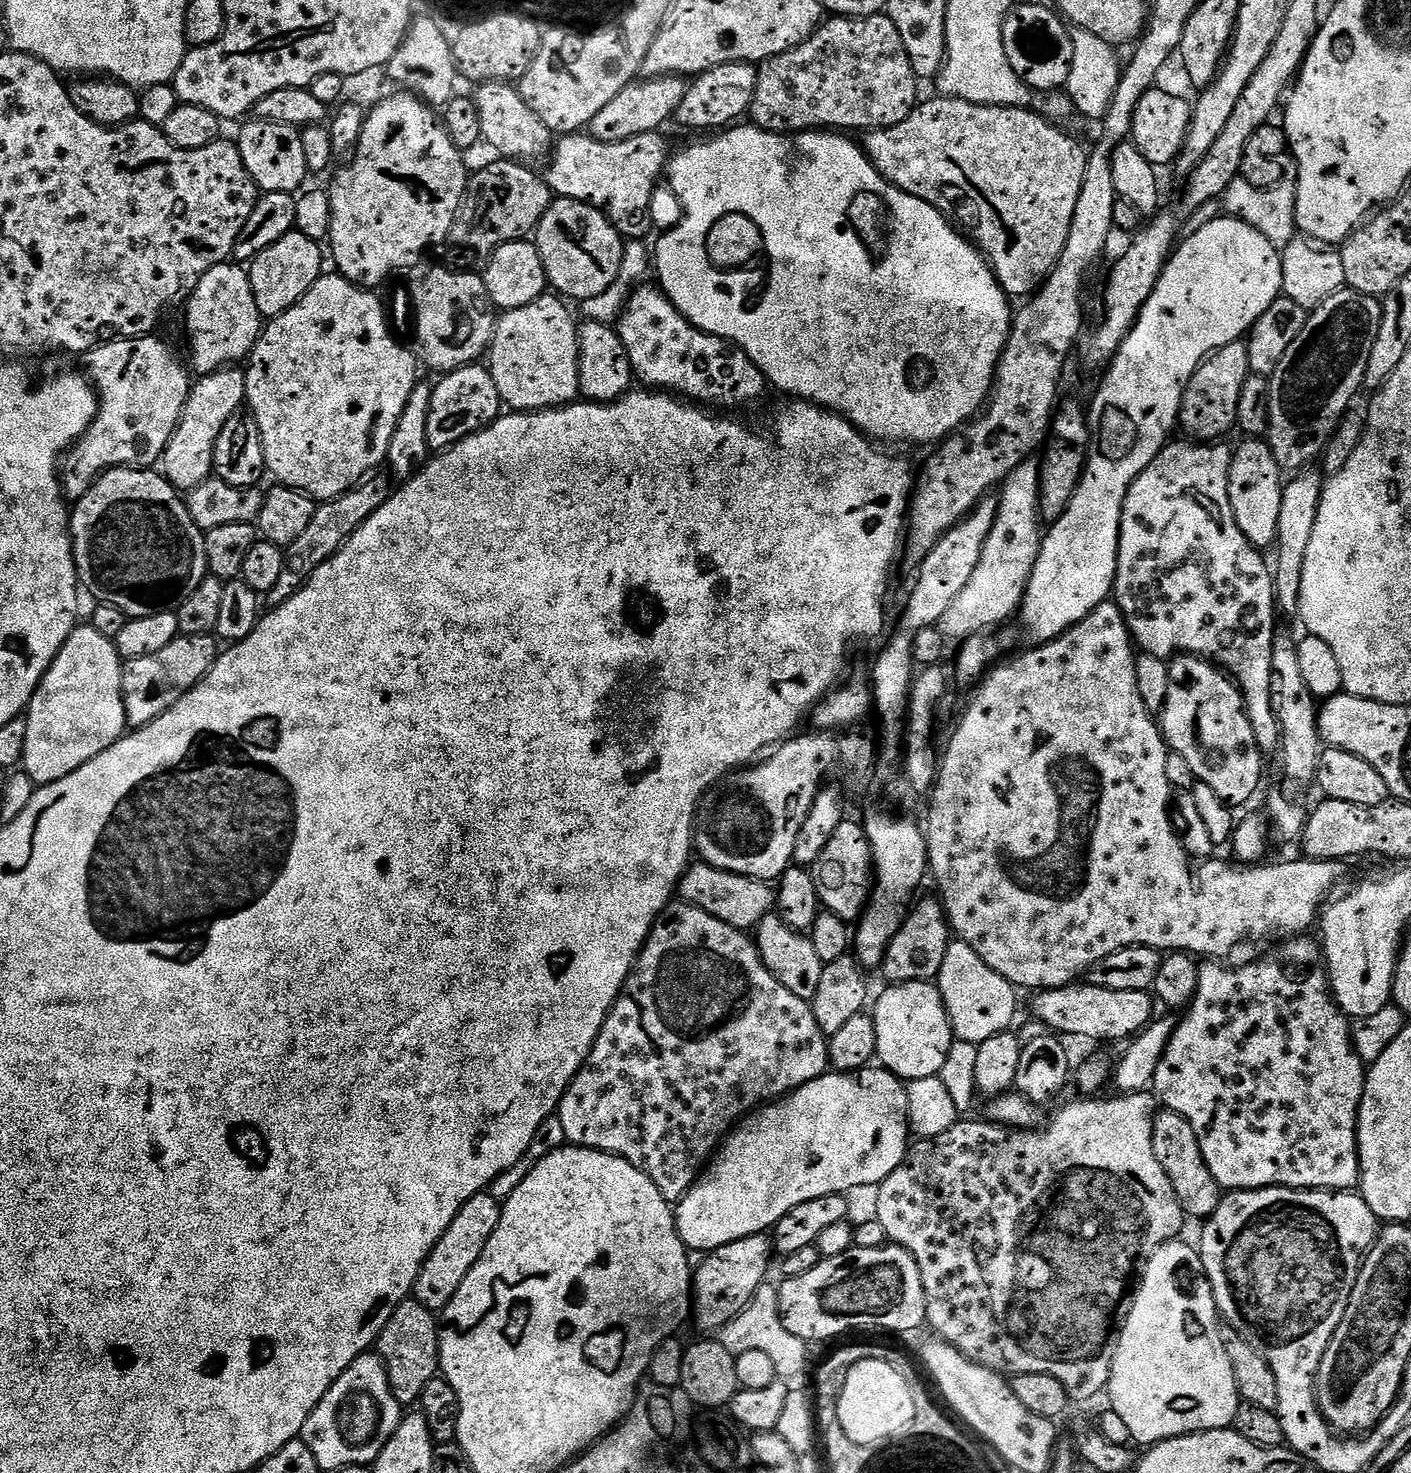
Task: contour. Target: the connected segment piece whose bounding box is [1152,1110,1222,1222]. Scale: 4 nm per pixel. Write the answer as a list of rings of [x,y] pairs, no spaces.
[[[1161,1111],[1152,1122],[1152,1141],[1154,1154],[1162,1170],[1166,1170],[1170,1186],[1174,1186],[1174,1194],[1185,1217],[1192,1219],[1193,1216],[1197,1222],[1207,1220],[1214,1214],[1214,1210],[1218,1210],[1222,1189],[1202,1158],[1202,1150],[1198,1146],[1198,1138],[1194,1138],[1194,1129],[1190,1127],[1190,1122],[1186,1122],[1186,1118],[1182,1118],[1177,1112]]]

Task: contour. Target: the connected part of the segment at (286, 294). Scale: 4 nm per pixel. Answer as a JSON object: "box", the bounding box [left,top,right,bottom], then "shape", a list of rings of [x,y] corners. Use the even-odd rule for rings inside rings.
{"box":[247,230,326,317],"shape":[[[293,230],[282,238],[278,238],[278,242],[274,242],[274,246],[266,246],[266,250],[262,250],[250,261],[247,265],[250,290],[254,290],[254,302],[258,302],[258,310],[261,317],[281,316],[282,313],[290,310],[307,294],[310,286],[314,286],[314,282],[318,282],[320,276],[325,275],[324,256],[326,260],[326,252],[325,249],[323,252],[320,248],[323,248],[321,241],[314,238],[306,238],[306,234]]]}

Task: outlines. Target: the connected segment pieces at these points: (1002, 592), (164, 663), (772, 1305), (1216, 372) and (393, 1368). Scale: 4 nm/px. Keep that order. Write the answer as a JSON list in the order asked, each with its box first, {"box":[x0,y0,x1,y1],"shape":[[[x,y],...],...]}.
[{"box":[937,458,1042,639],"shape":[[[1029,458],[1024,460],[1019,464],[1010,474],[1004,479],[1004,482],[1000,486],[1000,491],[998,494],[998,514],[995,515],[994,526],[991,527],[990,537],[986,538],[986,543],[982,548],[982,555],[978,560],[977,569],[974,570],[970,581],[967,582],[966,586],[963,588],[962,592],[958,594],[958,597],[947,607],[946,612],[939,620],[937,624],[937,631],[943,633],[946,638],[958,638],[961,639],[963,636],[982,634],[986,631],[992,630],[992,627],[1002,623],[1004,620],[1008,619],[1011,615],[1014,616],[1018,611],[1019,607],[1023,604],[1025,590],[1028,588],[1030,574],[1033,573],[1034,562],[1037,561],[1037,556],[1040,553],[1041,542],[1042,542],[1042,528],[1040,532],[1040,526],[1038,524],[1040,520],[1040,465],[1039,461],[1034,458]]]},{"box":[122,636,218,730],"shape":[[[210,636],[176,637],[170,646],[158,650],[158,654],[150,654],[147,658],[134,658],[124,664],[122,674],[122,698],[128,719],[128,728],[135,730],[144,728],[154,722],[166,710],[170,710],[194,685],[204,679],[204,675],[216,664],[218,640]]]},{"box":[718,1282,809,1378],"shape":[[[765,1282],[756,1292],[756,1297],[750,1302],[748,1309],[738,1314],[738,1318],[731,1320],[725,1328],[720,1329],[718,1339],[721,1344],[733,1350],[757,1348],[770,1354],[776,1375],[780,1378],[796,1376],[808,1364],[809,1345],[802,1338],[794,1338],[794,1334],[790,1334],[790,1330],[782,1326],[782,1318],[778,1310],[778,1288],[772,1282]]]},{"box":[1179,340,1250,442],"shape":[[[1235,340],[1232,344],[1222,346],[1203,360],[1184,391],[1180,407],[1179,427],[1184,428],[1185,437],[1196,442],[1220,442],[1228,431],[1236,428],[1238,418],[1238,398],[1242,386],[1250,375],[1250,354],[1244,340]]]},{"box":[374,1298,440,1406],"shape":[[[414,1298],[402,1301],[394,1314],[390,1314],[390,1322],[382,1326],[374,1352],[386,1366],[390,1390],[394,1390],[396,1401],[401,1406],[415,1405],[426,1390],[426,1384],[440,1372],[440,1329],[433,1309],[420,1304]]]}]

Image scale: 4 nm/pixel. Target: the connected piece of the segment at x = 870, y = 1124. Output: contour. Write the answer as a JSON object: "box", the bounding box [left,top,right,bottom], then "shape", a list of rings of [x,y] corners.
{"box":[675,1066,910,1254],"shape":[[[869,1066],[860,1072],[837,1072],[829,1071],[827,1074],[806,1082],[800,1088],[794,1089],[787,1096],[773,1100],[744,1117],[736,1125],[734,1131],[720,1145],[713,1155],[710,1163],[700,1173],[699,1180],[684,1193],[684,1197],[675,1205],[676,1229],[682,1238],[685,1248],[693,1253],[707,1254],[715,1248],[726,1246],[730,1242],[738,1242],[747,1236],[758,1236],[775,1228],[777,1222],[785,1216],[794,1206],[802,1206],[802,1202],[810,1202],[810,1198],[822,1198],[826,1194],[852,1194],[855,1188],[868,1188],[878,1186],[904,1160],[910,1147],[910,1129],[908,1127],[908,1090],[899,1076],[889,1072],[880,1066]]]}

